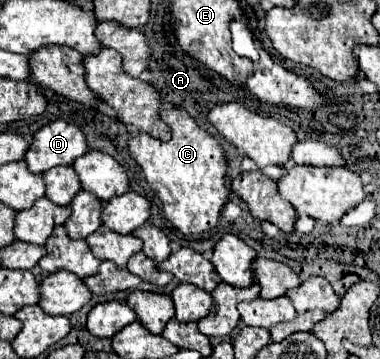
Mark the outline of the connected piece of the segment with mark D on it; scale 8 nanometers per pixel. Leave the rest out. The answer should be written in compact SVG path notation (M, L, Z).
M53 121L33 135L25 163L31 173L45 173L57 165L73 165L85 151L87 143L81 129L65 121Z

